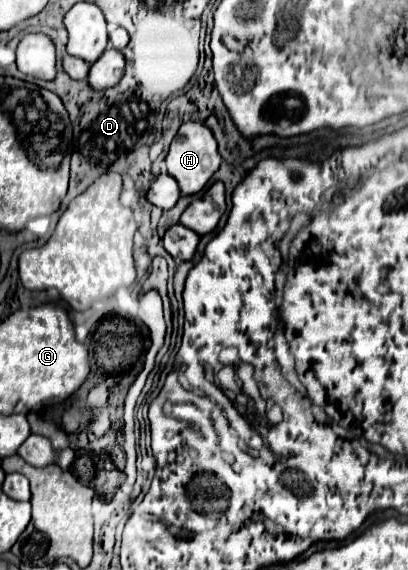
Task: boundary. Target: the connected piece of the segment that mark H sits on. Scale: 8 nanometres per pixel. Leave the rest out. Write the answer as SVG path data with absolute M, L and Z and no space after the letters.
M189 120L189 122L181 124L177 136L173 138L169 154L165 158L165 166L167 166L167 172L179 182L181 194L195 194L195 192L203 190L203 186L209 182L209 178L217 172L221 160L223 158L217 152L217 142L215 142L213 132L205 124Z

